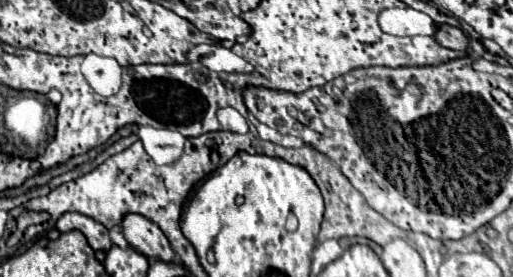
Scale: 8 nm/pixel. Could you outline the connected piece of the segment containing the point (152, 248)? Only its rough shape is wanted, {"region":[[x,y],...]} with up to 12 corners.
{"region":[[127,213],[121,233],[149,259],[175,261],[155,223]]}

